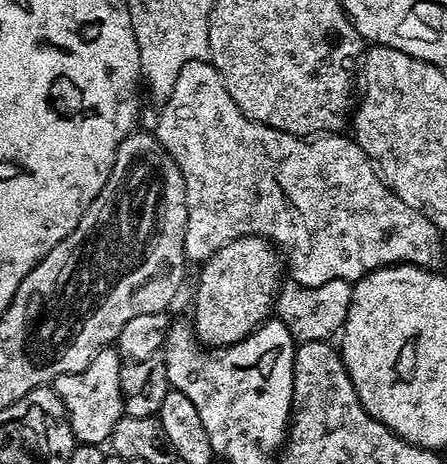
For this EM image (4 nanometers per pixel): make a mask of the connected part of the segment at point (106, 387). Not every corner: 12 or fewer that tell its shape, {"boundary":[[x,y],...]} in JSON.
{"boundary":[[103,347],[55,378],[78,444],[110,442],[123,361]]}

